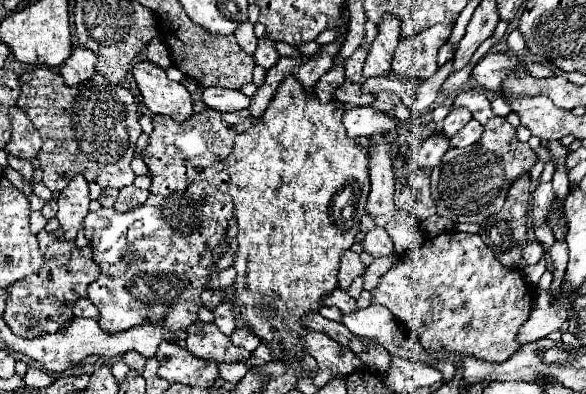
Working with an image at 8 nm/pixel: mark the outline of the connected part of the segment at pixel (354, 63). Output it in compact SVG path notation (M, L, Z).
M360 47L356 49L356 53L346 61L344 69L346 69L346 79L350 79L352 83L362 83L364 77L360 75L362 73L362 65L366 61L366 51Z

